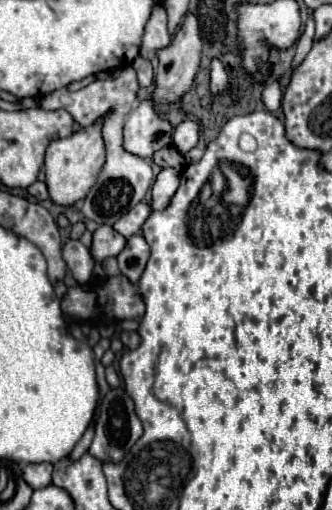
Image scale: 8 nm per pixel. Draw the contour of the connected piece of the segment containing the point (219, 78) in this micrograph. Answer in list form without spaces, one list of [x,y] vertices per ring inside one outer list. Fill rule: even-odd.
[[[212,61],[212,73],[210,73],[210,89],[212,93],[220,95],[230,87],[230,79],[228,79],[228,71],[220,61]]]

